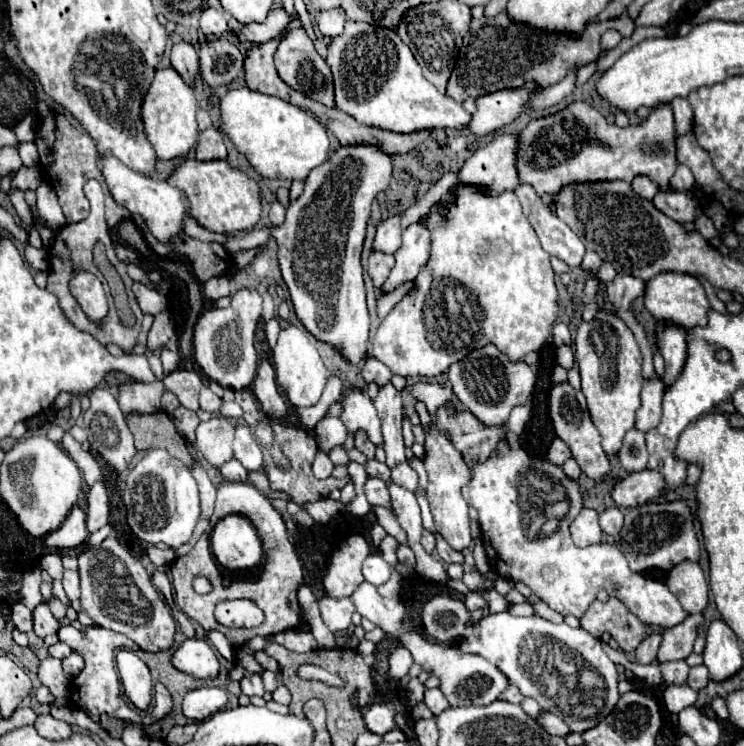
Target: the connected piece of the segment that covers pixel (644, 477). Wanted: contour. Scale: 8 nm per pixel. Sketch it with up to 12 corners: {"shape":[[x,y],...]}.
{"shape":[[660,471],[630,473],[614,487],[618,507],[632,509],[666,491]]}

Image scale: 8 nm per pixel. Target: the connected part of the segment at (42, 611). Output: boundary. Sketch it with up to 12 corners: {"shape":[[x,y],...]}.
{"shape":[[46,603],[34,609],[34,633],[58,633],[60,621]]}

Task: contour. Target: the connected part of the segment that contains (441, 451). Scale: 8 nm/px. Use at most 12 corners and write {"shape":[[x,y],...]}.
{"shape":[[434,423],[424,441],[428,503],[440,535],[470,547],[470,467]]}

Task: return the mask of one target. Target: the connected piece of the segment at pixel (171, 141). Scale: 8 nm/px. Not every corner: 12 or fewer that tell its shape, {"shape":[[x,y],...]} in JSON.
{"shape":[[158,69],[142,121],[158,159],[198,141],[194,89]]}

